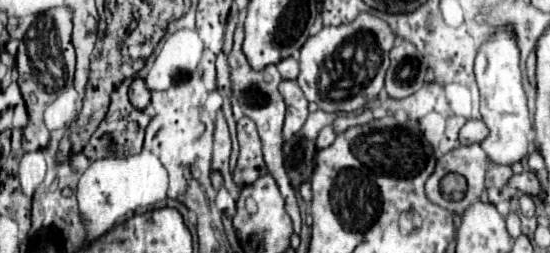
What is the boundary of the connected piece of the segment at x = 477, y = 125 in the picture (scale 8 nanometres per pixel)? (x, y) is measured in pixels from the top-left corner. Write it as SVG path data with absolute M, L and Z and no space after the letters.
M467 120L465 126L463 126L461 132L459 132L459 142L461 142L463 146L479 144L481 140L485 140L487 134L489 134L489 128L485 126L483 120Z

